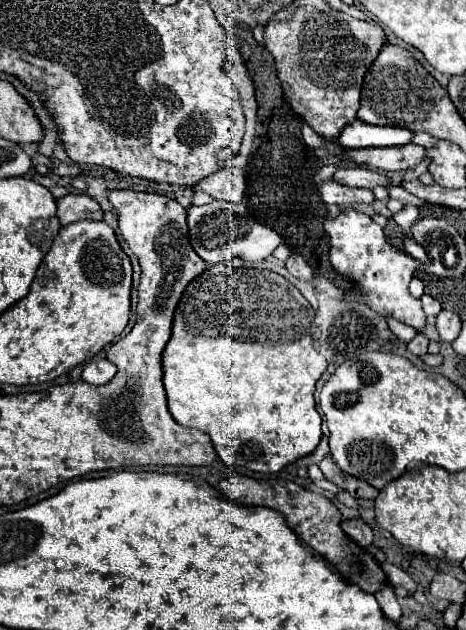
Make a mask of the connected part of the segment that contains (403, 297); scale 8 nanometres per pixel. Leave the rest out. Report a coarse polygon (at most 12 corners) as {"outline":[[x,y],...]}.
{"outline":[[371,216],[326,219],[329,260],[367,304],[417,332],[427,316],[409,283],[423,264]]}

